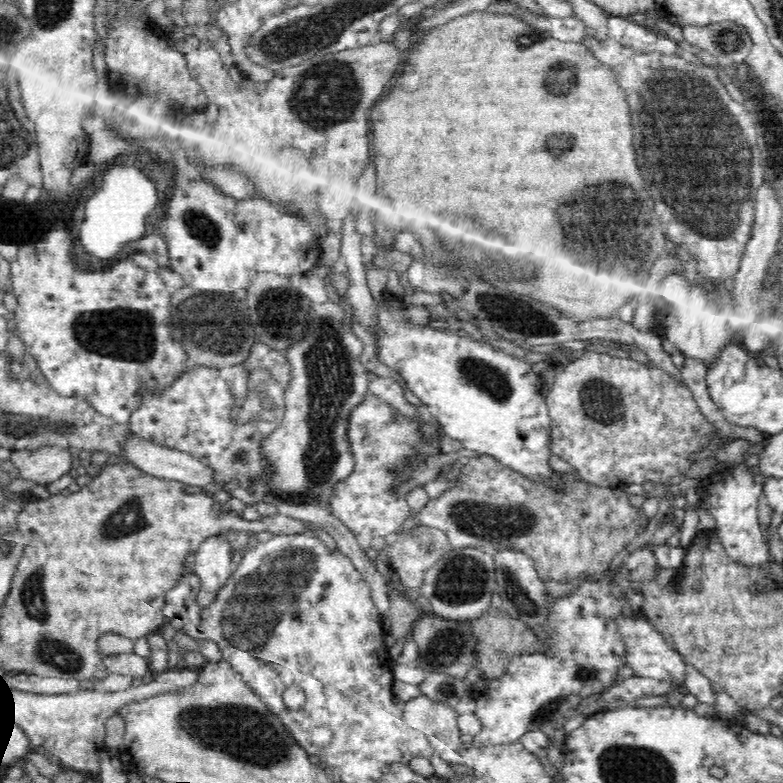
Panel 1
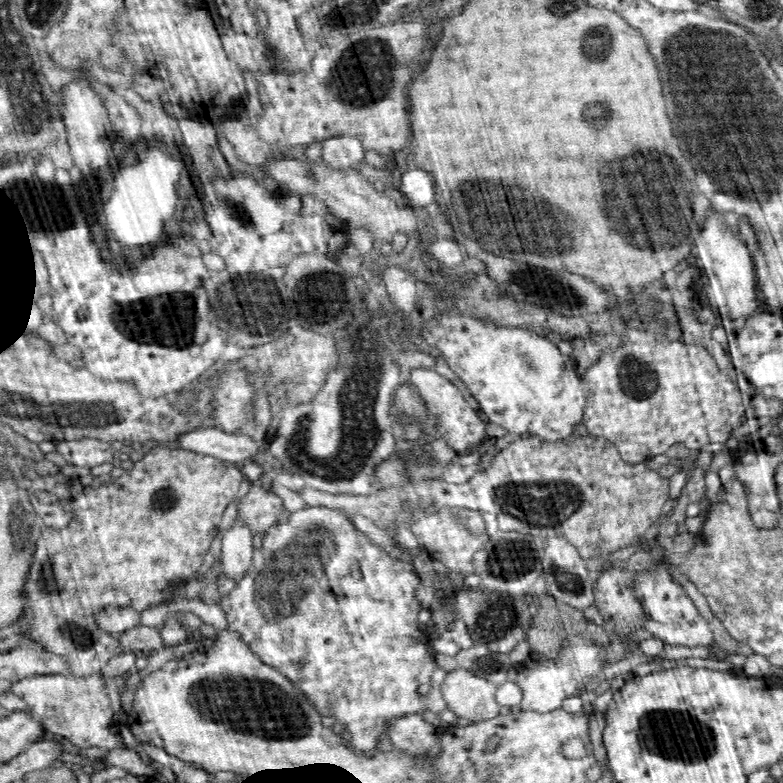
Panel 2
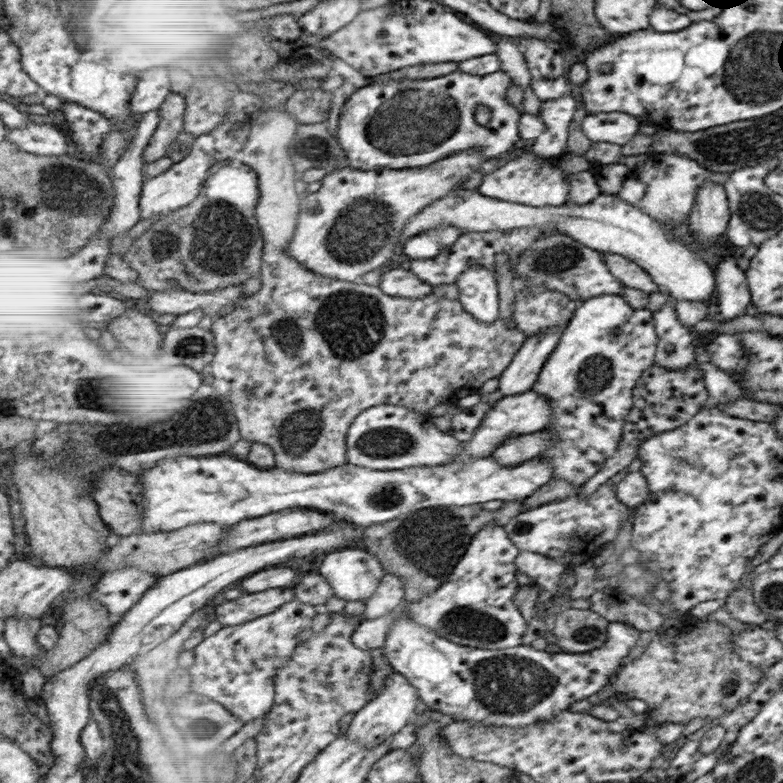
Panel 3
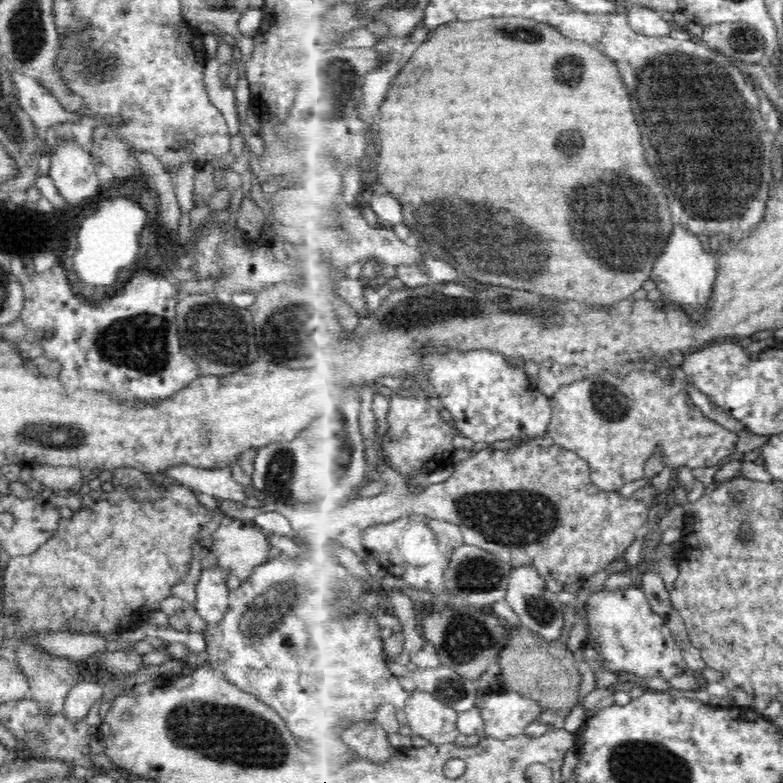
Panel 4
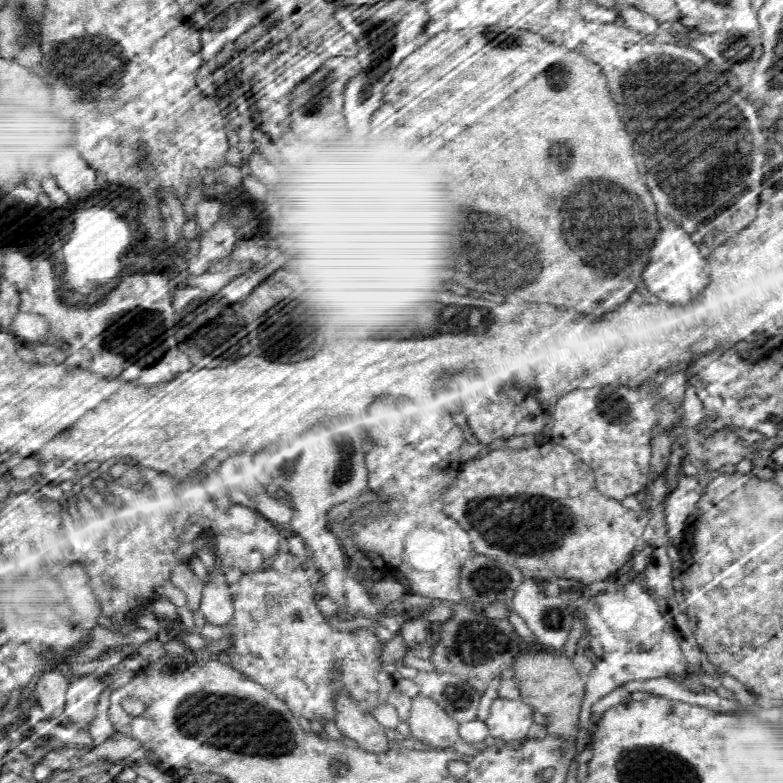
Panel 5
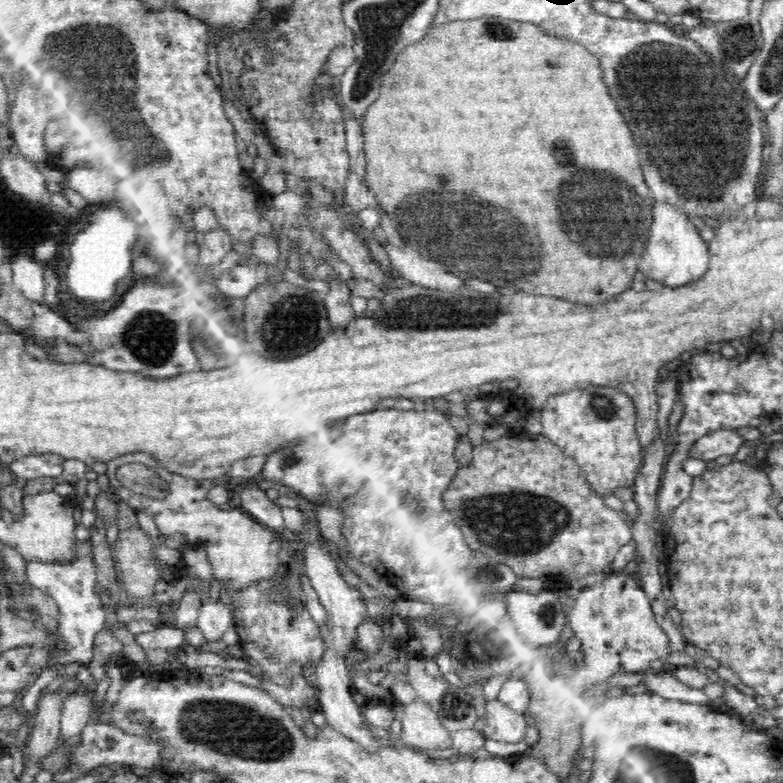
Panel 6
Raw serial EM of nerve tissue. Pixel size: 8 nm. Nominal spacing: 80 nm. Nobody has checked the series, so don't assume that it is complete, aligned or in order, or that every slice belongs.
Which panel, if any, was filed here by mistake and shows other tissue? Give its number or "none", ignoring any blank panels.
3

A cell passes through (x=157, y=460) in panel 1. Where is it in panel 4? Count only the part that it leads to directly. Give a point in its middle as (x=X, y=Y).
(x=219, y=483)

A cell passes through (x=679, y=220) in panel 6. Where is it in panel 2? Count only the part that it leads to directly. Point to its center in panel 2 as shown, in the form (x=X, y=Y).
(x=723, y=264)

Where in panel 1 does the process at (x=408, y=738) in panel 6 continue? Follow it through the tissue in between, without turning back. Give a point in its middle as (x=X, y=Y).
(x=432, y=727)

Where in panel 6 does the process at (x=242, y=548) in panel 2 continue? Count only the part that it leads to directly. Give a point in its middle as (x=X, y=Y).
(x=214, y=620)

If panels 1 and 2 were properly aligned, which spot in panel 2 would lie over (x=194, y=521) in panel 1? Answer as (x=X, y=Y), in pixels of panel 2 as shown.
(x=223, y=496)

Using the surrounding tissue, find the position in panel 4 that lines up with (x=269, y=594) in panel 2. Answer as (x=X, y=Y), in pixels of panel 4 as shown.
(x=248, y=627)

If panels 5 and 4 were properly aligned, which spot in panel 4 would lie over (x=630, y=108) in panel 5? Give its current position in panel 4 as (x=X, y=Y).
(x=636, y=99)

